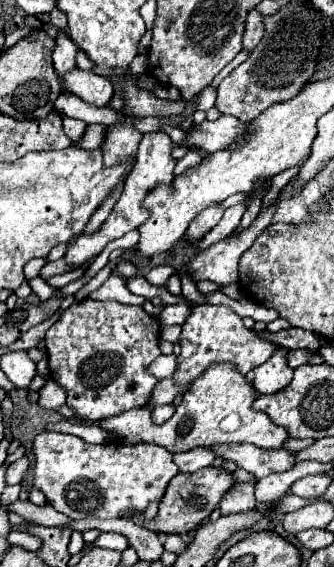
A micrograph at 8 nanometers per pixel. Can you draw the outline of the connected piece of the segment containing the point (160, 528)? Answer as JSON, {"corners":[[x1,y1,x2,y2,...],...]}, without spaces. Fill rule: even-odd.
{"corners":[[204,467,196,473,178,473,170,483,168,489,164,493,164,499,158,503,158,513,152,521,144,521,142,511,134,511,132,515,128,515,126,519,134,521,140,527,146,527,150,531,156,533,190,533,194,531,204,519,208,519,208,515,218,507,222,495,228,491,228,487,234,485,232,473,218,469,218,467]]}

